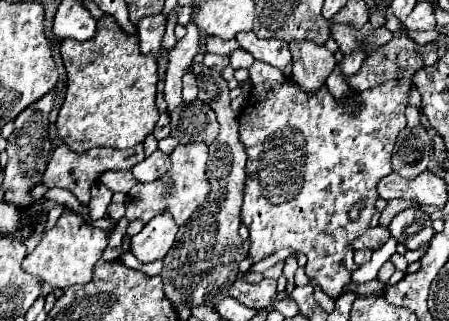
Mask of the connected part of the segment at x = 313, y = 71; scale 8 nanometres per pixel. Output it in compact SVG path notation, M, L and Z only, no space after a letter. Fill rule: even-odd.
M309 40L291 42L289 50L293 54L291 80L301 90L305 90L309 96L313 92L319 92L319 88L325 84L327 76L337 66L335 56L325 46L311 44Z

